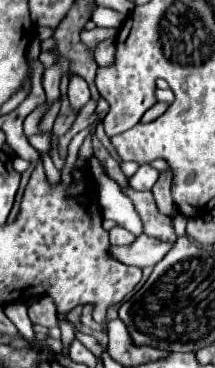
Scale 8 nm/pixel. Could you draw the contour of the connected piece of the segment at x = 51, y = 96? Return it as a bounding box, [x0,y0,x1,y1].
[42,56,68,106]

